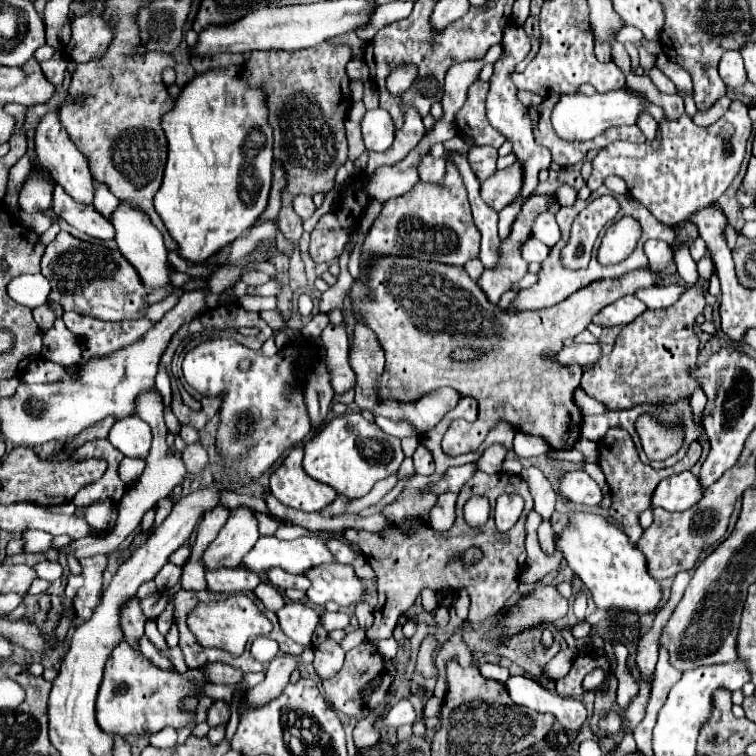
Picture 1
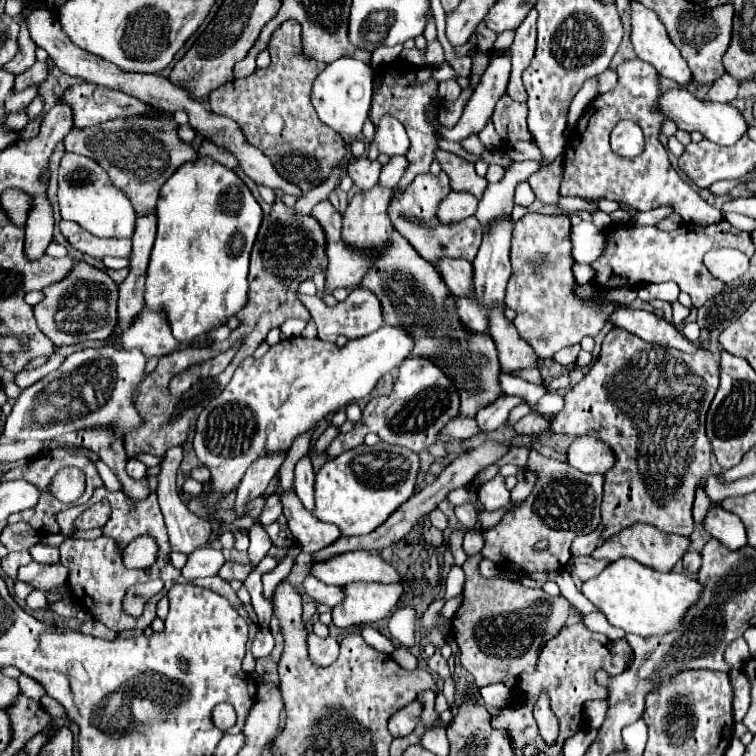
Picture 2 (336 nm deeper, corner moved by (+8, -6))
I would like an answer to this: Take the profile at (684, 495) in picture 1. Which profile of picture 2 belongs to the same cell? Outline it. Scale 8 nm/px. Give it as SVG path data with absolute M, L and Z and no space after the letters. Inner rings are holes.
M710 503L708 513L702 521L702 527L730 549L736 549L736 547L742 547L744 543L748 543L746 529L744 529L744 523L740 521L740 517L726 511L720 503Z

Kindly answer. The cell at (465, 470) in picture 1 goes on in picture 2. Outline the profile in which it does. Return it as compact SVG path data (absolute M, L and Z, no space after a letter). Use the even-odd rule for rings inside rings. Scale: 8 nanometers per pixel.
M504 395L504 397L500 397L496 403L480 409L478 415L476 415L476 423L478 423L480 433L482 433L482 435L488 435L490 431L494 431L494 429L498 429L500 425L504 425L510 409L516 407L518 403L522 403L522 399Z

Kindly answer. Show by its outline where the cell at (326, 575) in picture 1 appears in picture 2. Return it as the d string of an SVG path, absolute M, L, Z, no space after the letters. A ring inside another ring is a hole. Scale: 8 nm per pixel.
M348 583L342 587L344 603L332 609L332 623L346 629L380 621L394 609L402 591L404 589L398 583Z

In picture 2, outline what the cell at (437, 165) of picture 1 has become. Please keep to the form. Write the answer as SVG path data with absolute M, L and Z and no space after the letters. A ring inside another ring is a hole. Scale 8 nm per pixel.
M384 115L384 119L380 121L380 127L376 129L374 143L370 145L368 159L374 161L378 157L378 153L388 153L390 157L406 155L408 147L410 147L410 143L408 143L408 135L406 135L404 127L398 123L398 119Z

